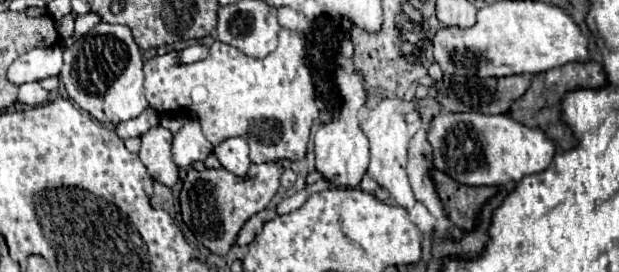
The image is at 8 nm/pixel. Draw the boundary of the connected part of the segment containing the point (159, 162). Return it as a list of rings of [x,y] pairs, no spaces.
[[[162,125],[152,127],[146,135],[142,135],[140,159],[146,165],[152,179],[172,187],[178,181],[178,167],[172,161],[172,133]]]

